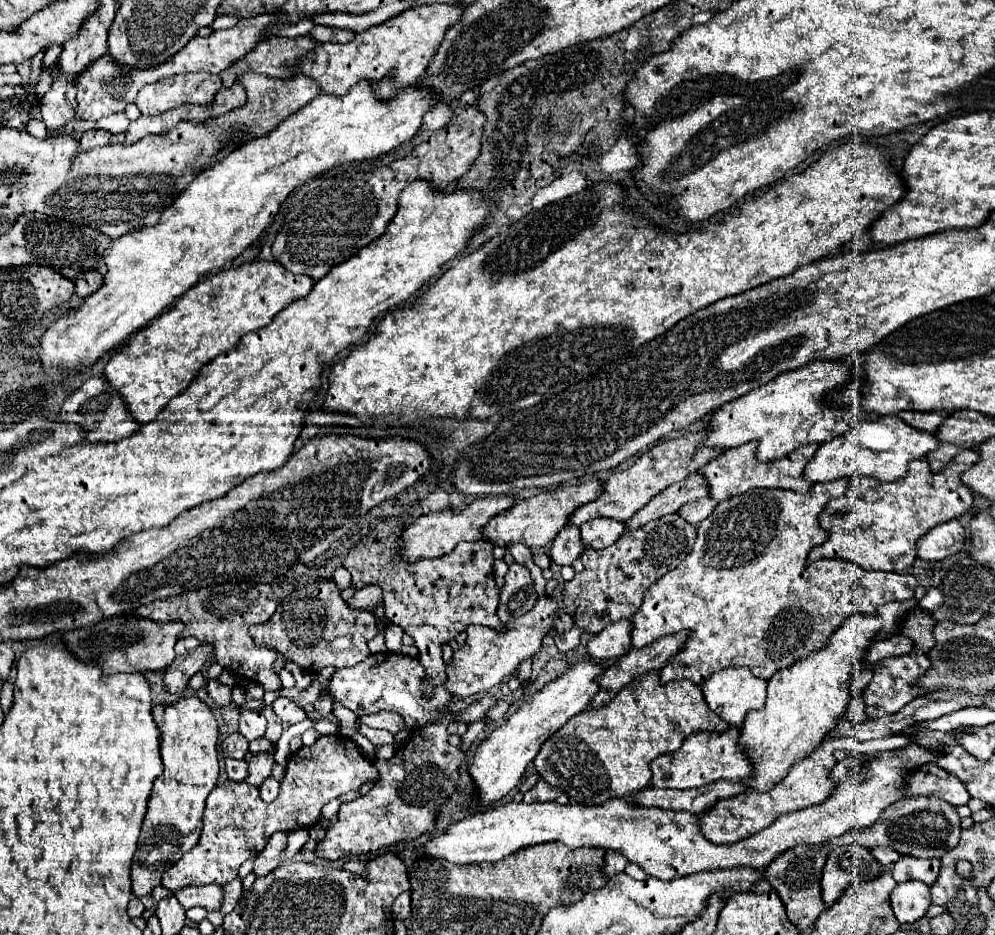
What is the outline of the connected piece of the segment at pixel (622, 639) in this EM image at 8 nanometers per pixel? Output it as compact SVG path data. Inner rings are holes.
M631 621L611 623L607 629L597 633L589 645L587 653L599 661L615 661L629 653L631 649Z

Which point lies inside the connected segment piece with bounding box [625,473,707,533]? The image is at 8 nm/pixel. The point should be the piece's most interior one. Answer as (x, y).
(694, 487)

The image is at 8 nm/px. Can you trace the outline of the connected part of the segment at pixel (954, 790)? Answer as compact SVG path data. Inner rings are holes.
M935 763L925 765L925 769L917 769L905 781L905 795L935 795L955 807L967 805L971 795L965 785L945 769Z

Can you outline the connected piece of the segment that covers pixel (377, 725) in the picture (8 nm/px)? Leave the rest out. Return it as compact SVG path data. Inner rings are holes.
M391 711L373 713L373 715L361 715L359 723L367 725L367 727L373 727L373 729L385 729L391 735L397 735L399 731L405 729L405 721L397 713L391 713Z

